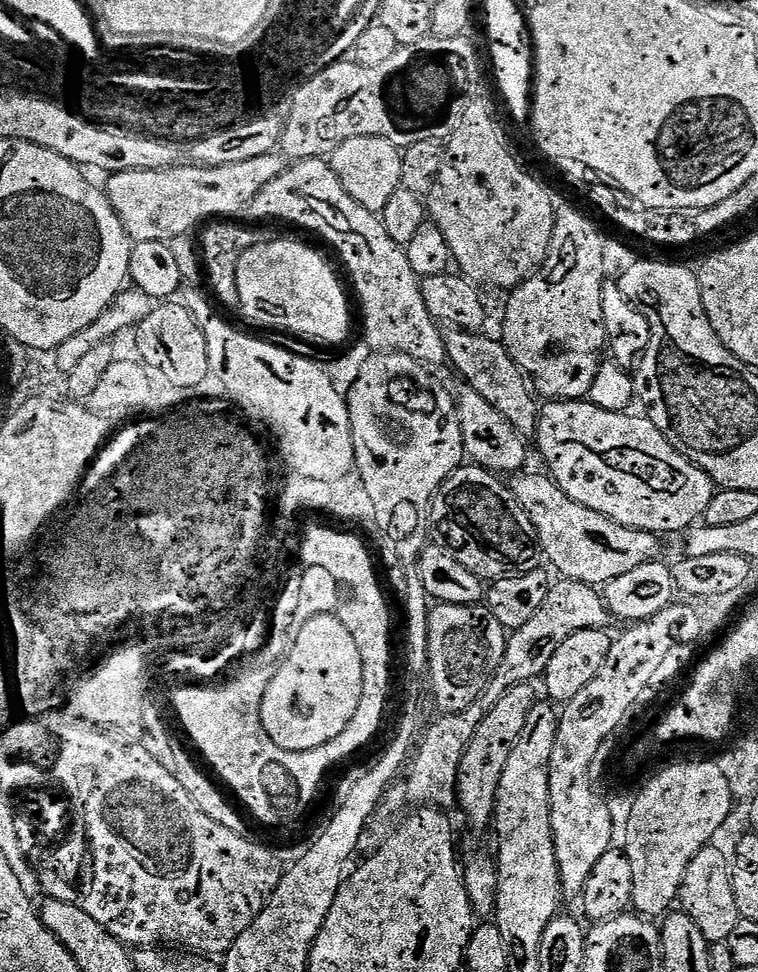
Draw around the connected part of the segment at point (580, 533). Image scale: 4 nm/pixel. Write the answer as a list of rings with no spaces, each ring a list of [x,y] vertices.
[[[528,470],[511,473],[508,488],[519,505],[530,514],[536,527],[539,547],[548,560],[560,571],[561,577],[583,584],[603,586],[643,564],[659,561],[661,537],[655,532],[627,528],[570,498],[560,485],[549,482],[543,475],[531,476]]]

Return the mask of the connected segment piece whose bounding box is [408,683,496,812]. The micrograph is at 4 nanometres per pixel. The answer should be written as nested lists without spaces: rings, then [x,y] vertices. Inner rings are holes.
[[[490,683],[487,684],[487,690],[482,699],[474,700],[466,711],[443,713],[438,716],[437,721],[435,719],[429,723],[420,747],[410,764],[412,773],[408,776],[408,792],[412,795],[413,800],[418,802],[416,804],[436,807],[446,812],[450,811],[450,808],[457,807],[459,789],[457,776],[464,752],[469,748],[469,744],[473,740],[478,726],[485,720],[486,714],[496,705],[484,704],[484,700],[488,700],[488,696],[492,696]]]

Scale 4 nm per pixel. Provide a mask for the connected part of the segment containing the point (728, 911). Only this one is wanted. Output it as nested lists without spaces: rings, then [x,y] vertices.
[[[716,846],[704,848],[690,862],[678,900],[681,905],[684,903],[683,915],[689,916],[695,922],[709,942],[726,942],[730,934],[734,934],[734,926],[738,926],[742,918],[738,902],[734,898],[729,857],[724,857]]]

